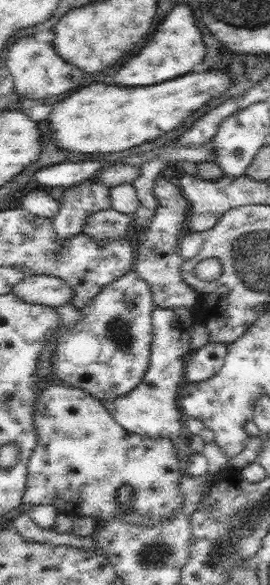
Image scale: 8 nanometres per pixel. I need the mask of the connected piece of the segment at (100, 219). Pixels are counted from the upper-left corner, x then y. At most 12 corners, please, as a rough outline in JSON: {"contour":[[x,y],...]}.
{"contour":[[103,210],[89,216],[85,234],[114,240],[129,234],[134,215]]}

